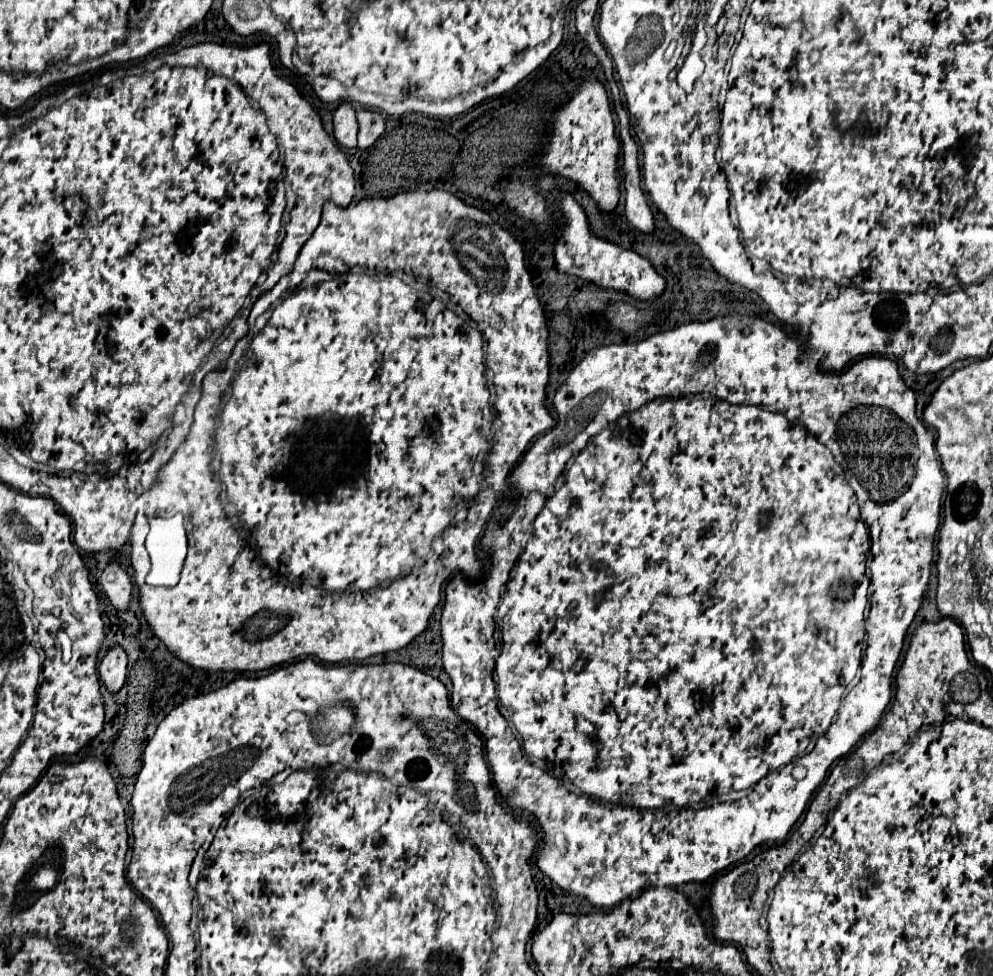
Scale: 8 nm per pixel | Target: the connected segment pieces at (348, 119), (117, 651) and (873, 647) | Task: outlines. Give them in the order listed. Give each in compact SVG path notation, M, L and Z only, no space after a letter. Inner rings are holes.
M343 103L333 115L333 135L341 147L353 149L357 145L357 119L351 105Z
M113 647L111 651L107 651L107 655L99 665L99 677L107 687L107 691L119 693L125 683L125 675L127 675L127 655L121 647Z
M727 315L727 317L715 317L715 319L711 319L711 321L705 321L705 323L687 323L687 325L681 325L681 327L677 327L677 329L669 329L669 331L659 331L659 333L655 333L655 335L651 335L651 337L647 337L647 339L643 339L643 341L635 341L635 343L615 343L615 345L605 345L605 347L597 347L597 349L593 349L593 351L589 351L589 353L587 353L587 355L585 355L585 357L583 357L583 361L581 361L581 363L577 363L577 365L575 365L575 367L573 367L573 369L571 369L571 371L569 371L569 375L567 375L567 379L565 379L565 383L563 383L563 385L561 385L561 387L559 387L559 389L557 389L557 393L555 393L555 397L553 397L553 407L555 407L555 411L557 411L557 423L555 423L555 427L553 427L553 429L551 429L551 431L549 431L549 433L545 433L545 435L543 435L543 437L541 437L541 439L537 439L537 441L535 441L535 443L533 443L533 447L531 447L531 449L529 449L529 451L527 451L527 453L525 453L525 455L523 455L523 459L521 459L521 461L519 461L519 465L517 465L517 467L515 467L515 471L513 471L513 475L511 475L511 491L509 491L509 497L511 497L511 499L513 499L513 503L515 503L515 509L513 509L513 513L511 513L511 515L509 515L509 517L507 517L507 519L505 519L505 523L503 523L503 525L501 525L501 533L499 533L499 535L497 535L497 537L499 537L499 539L497 539L497 543L493 543L493 545L491 545L491 551L485 551L485 553L487 553L487 559L489 559L489 561L491 561L491 565L489 565L489 571L487 571L487 573L485 573L485 575L483 575L483 577L481 577L481 579L477 579L477 581L475 581L475 579L473 579L473 581L467 581L467 577L465 577L465 575L461 575L461 573L455 573L455 577L453 577L453 579L451 579L451 581L449 581L449 583L447 583L447 587L445 587L445 605L443 605L443 615L441 615L441 639L443 639L443 651L441 651L441 657L443 657L443 667L445 667L445 671L447 671L447 673L449 673L449 677L451 677L451 681L453 681L453 695L451 695L451 703L453 703L453 707L455 707L455 711L457 711L457 715L461 715L461 717L463 717L463 719L465 719L465 721L469 721L469 723L473 723L473 725L475 725L475 727L477 727L477 729L479 729L479 733L481 733L481 735L483 735L483 737L485 737L485 749L487 749L487 761L489 761L489 765L491 765L491 769L493 769L493 781L495 781L495 785L497 785L497 787L499 787L499 791L501 791L501 797L503 797L503 799L505 799L505 801L506 801L506 803L507 803L507 804L508 804L508 805L509 805L509 807L510 807L510 808L511 808L511 809L514 809L514 810L513 810L513 811L518 811L518 810L516 810L516 809L519 809L519 811L525 811L525 813L531 813L531 815L533 815L533 817L535 817L535 819L537 819L537 823L539 823L539 825L541 825L541 831L543 831L543 839L545 839L545 845L541 845L541 851L539 851L539 853L537 853L537 857L535 857L535 863L537 863L537 867L539 867L539 869L541 869L541 871L543 871L543 873L545 873L545 875L547 875L547 877L549 877L549 879L551 879L551 881L553 881L553 883L557 883L557 885L559 885L559 887L561 887L561 889L565 889L565 891L567 891L567 889L569 889L569 891L571 891L571 893L575 893L575 895L581 895L581 897L585 897L585 899L589 899L589 901L591 901L591 903L593 903L593 905L597 905L597 907L615 907L615 905L619 905L619 903L621 903L621 901L623 901L623 899L633 899L633 897L635 897L635 895L637 895L637 893L639 893L639 891L643 891L643 889L647 889L647 887L677 887L677 885L683 885L683 883L689 883L689 881L705 881L705 879L709 879L709 877L711 877L711 875L715 875L715 873L719 873L719 871L723 871L723 869L727 869L727 867L729 867L729 865L733 865L733 863L739 863L739 861L743 861L743 859L745 859L745 857L747 857L747 855L749 855L749 853L751 853L751 851L753 851L753 849L755 849L755 847L759 847L759 845L775 845L775 843L783 843L783 841L785 841L785 839L787 839L787 835L789 835L789 831L791 831L791 827L793 827L793 825L795 825L795 823L797 823L797 819L799 819L799 817L801 817L801 815L803 815L803 811L805 811L805 807L807 807L807 803L809 803L809 799L811 799L811 795L813 795L813 791L815 791L815 789L817 789L817 787L819 787L819 785L821 785L821 783L823 783L823 779L825 779L825 775L827 775L827 771L829 771L829 767L831 767L831 763L833 763L833 761L835 761L835 759L839 759L839 757L841 757L841 755L845 755L845 753L849 753L849 751L851 751L851 749L853 749L853 747L855 747L855 745L857 745L857 743L859 743L859 741L861 741L861 739L863 739L863 737L865 737L865 733L869 733L869 731L871 731L871 729L875 729L875 725L877 725L877 723L879 723L879 719L881 719L881 715L883 715L883 711L885 711L885 707L887 707L887 705L889 705L889 701L891 701L891 697L893 697L893 673L895 673L895 665L897 665L897 661L899 661L899 655L901 655L901 649L903 649L903 639L905 639L905 633L907 633L907 629L909 629L909 625L911 625L911 621L913 621L913 617L915 617L915 613L917 613L917 609L919 609L919 605L921 605L921 595L923 595L923 593L925 593L925 589L927 589L927 583L929 583L929 577L931 577L931 561L933 561L933 541L935 541L935 533L937 533L937 527L939 527L939 511L941 511L941 506L942 506L942 498L943 498L943 497L944 497L944 494L945 494L945 491L946 491L946 486L947 486L947 477L945 477L945 473L943 473L943 465L941 465L941 459L939 459L939 457L937 457L937 451L935 451L935 439L933 439L933 431L929 431L929 427L927 427L927 425L925 425L925 423L923 423L923 421L919 421L919 417L917 417L917 401L915 401L915 393L913 393L913 391L911 391L911 389L909 389L909 387L907 387L907 385L905 385L905 381L903 381L903 377L901 377L901 373L899 373L899 367L897 367L897 361L891 361L891 359L887 359L887 357L869 357L869 359L863 359L863 361L858 361L858 362L856 362L856 363L854 363L854 364L852 364L852 365L851 365L851 366L850 366L850 367L848 367L848 368L847 368L847 370L846 370L846 373L845 373L845 375L841 375L841 371L837 371L837 373L829 373L829 371L819 371L819 369L817 369L817 359L815 359L815 357L813 357L813 353L809 353L809 351L805 351L805 349L803 349L803 339L801 339L801 337L795 337L795 335L787 335L787 333L785 333L785 331L783 331L783 329L781 329L781 327L775 327L775 325L771 325L771 323L767 323L767 321L763 321L763 319L759 319L759 317L737 317L737 315ZM865 561L867 561L867 567L869 567L869 573L871 573L871 585L869 585L869 577L867 577L867 575L865 575ZM867 587L869 587L869 595L871 595L871 611L869 611L869 619L867 619L867 623L865 623L865 615L863 615L863 613L865 613L865 607L867 607ZM495 611L497 611L497 625L499 625L499 631L501 631L501 635L499 635L499 645L501 645L501 655L499 655L499 659L497 659L497 653L499 653L499 647L495 647L495 645L497 645L497 643L495 643L495 637L493 637L493 633L495 633L495 625L493 625L493 615L495 615ZM865 627L867 627L867 649L865 649L865 655L863 655L863 661L861 661L861 643L863 643L863 637L865 637ZM859 663L861 663L861 679L859 679L859 683L857 683L857 685L855 685L855 687L853 687L853 689L851 689L851 691L849 691L849 695L847 695L847 697L845 697L845 699L843 699L843 701L841 701L841 697L843 697L843 693L845 693L845 689L847 689L847 685L849 685L849 683L851 683L851 679L853 679L853 677L855 677L855 673L857 673L857 669L859 669ZM495 671L497 671L497 677L499 677L499 683L501 683L501 689L499 689L499 699L501 699L501 705L503 705L503 707L505 707L505 711L507 711L507 713L505 713L505 715L507 715L507 719L509 719L509 721L511 721L511 723L513 723L513 727L515 727L515 731L517 731L517 735L519 735L519 739L521 739L521 741L516 741L516 739L515 739L515 737L514 737L514 735L515 735L515 733L513 733L513 727L511 727L511 725L509 725L509 721L507 721L507 719L505 719L505 717L503 717L503 715L501 715L501 711L499 711L499 701L497 701L497 693L495 693L495 691L497 691L497 685L495 685L495 679L493 679L493 673L495 673ZM815 735L821 735L821 737L819 737L819 739L817 739L817 743L815 743L815 747L813 747L813 751L811 751L811 753L807 753L807 755L803 755L803 757L801 757L801 765L803 765L803 766L796 766L796 767L795 767L795 768L794 768L794 769L793 769L793 765L791 765L791 759L793 759L793 757L797 757L797 755L799 755L799 753L801 753L801 751L805 751L805 747L807 747L807 745L809 745L809 741L811 741L811 739L813 739L813 737L815 737ZM621 747L623 747L623 749L625 749L625 755L617 755L617 749L621 749ZM526 755L527 755L527 757L537 757L537 761L541 761L541 765L545 765L545 763L547 763L547 767L551 767L551 769L553 769L553 773L557 773L557 775L561 775L561 777L563 777L563 779L567 779L567 783L565 783L565 781L561 781L561 779L555 779L555 777L553 777L553 773L549 773L549 771L545 771L545 769L541 769L541 767L537 767L537 765L533 765L533 763L531 763L531 762L530 762L530 761L529 761L529 760L528 760L528 758L527 758L527 757L526 757ZM743 789L749 789L749 793L747 793L747 795L745 795L745 797L741 797L741 799L737 799L737 801L727 801L727 803L715 803L715 805L711 805L711 807L705 807L705 809L699 809L699 811L689 811L689 809L685 809L685 811L683 811L683 809L657 809L657 807L665 807L665 805L673 805L673 807L685 807L685 805L693 805L693 803L699 803L699 801L703 801L703 799L705 799L705 797L709 797L709 795L725 795L725 793L731 793L731 791L743 791ZM557 837L563 837L563 845L557 845Z

